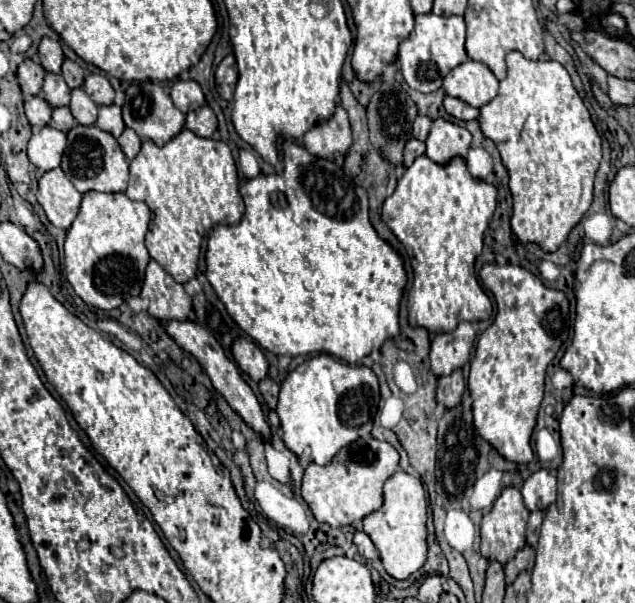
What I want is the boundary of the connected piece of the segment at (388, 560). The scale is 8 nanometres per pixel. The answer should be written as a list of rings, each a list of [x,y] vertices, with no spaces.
[[[396,471],[384,483],[384,503],[376,513],[370,513],[362,521],[364,533],[376,545],[382,565],[394,579],[406,579],[418,571],[426,561],[426,495],[422,481],[406,471]]]

